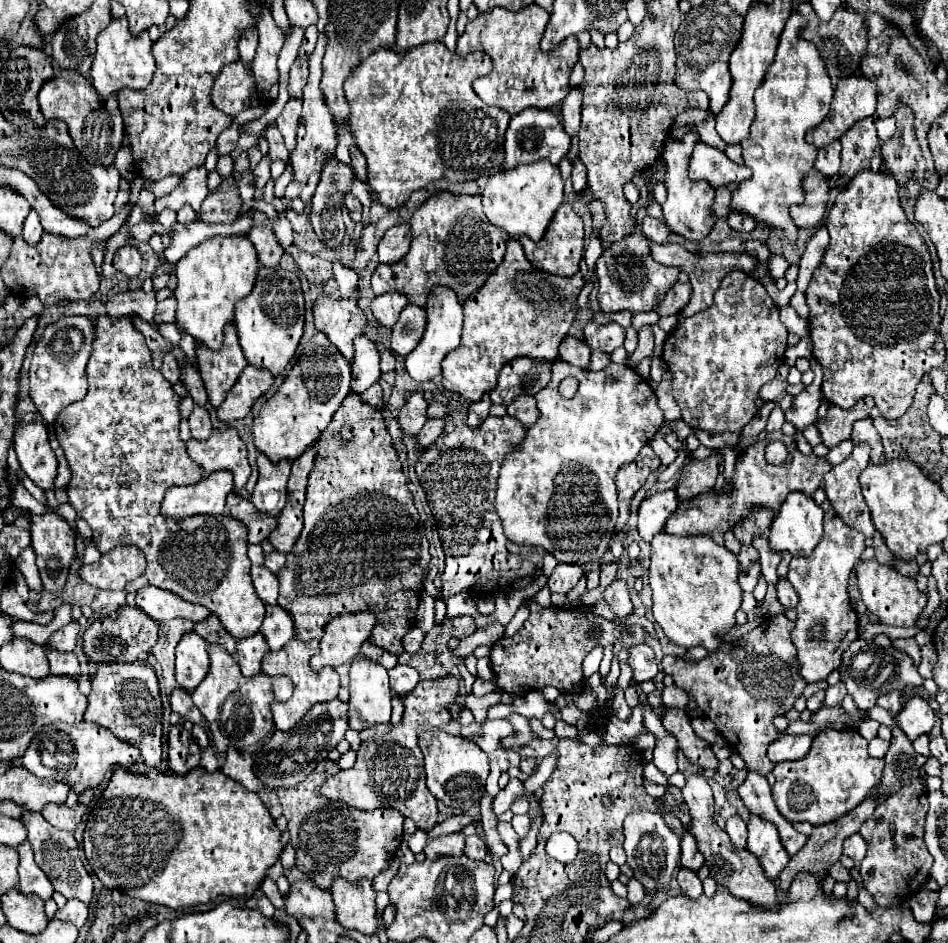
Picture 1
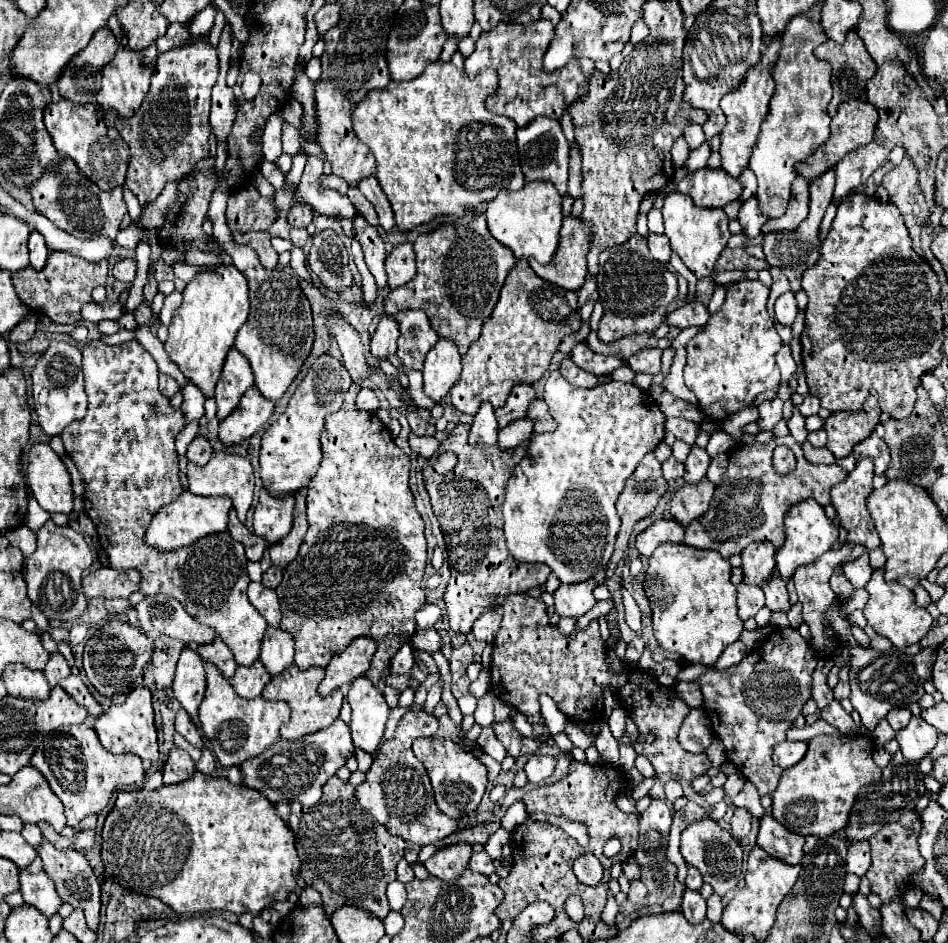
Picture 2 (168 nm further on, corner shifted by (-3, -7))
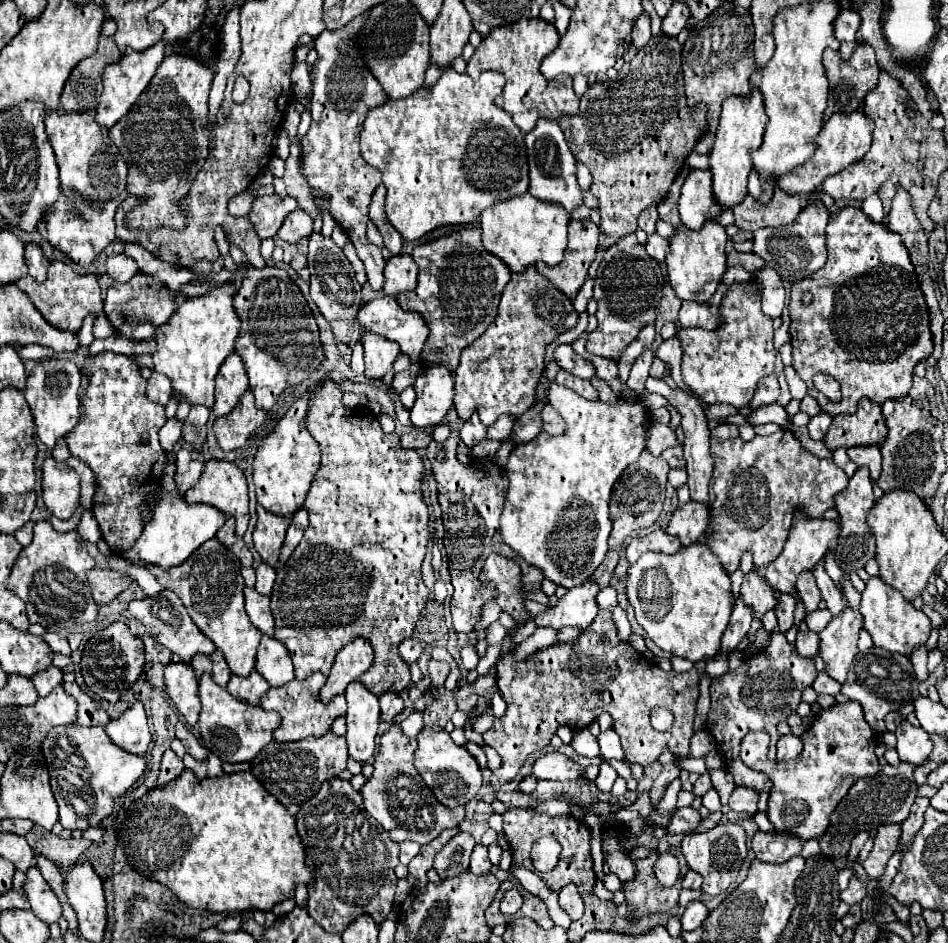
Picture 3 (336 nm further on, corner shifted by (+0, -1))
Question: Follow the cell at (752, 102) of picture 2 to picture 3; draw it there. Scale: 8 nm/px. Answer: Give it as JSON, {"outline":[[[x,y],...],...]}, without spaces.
{"outline":[[[753,88],[751,94],[745,98],[733,96],[723,102],[721,120],[719,120],[719,128],[715,134],[715,144],[713,144],[713,150],[709,156],[709,170],[713,174],[713,192],[721,206],[733,208],[735,204],[739,204],[745,198],[747,176],[753,170],[749,150],[761,146],[765,124],[767,124],[767,114],[765,114],[763,98],[757,88]]]}

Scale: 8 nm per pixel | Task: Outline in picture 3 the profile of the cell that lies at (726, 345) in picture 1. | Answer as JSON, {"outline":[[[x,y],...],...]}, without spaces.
{"outline":[[[757,282],[731,284],[719,306],[721,326],[717,330],[681,328],[677,338],[683,348],[681,372],[685,384],[707,404],[731,404],[743,408],[751,402],[757,382],[773,374],[775,348],[771,318],[761,310],[761,286]]]}

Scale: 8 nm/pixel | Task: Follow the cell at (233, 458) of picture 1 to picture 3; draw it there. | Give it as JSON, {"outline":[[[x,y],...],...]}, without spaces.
{"outline":[[[207,460],[205,462],[205,468],[203,468],[203,474],[197,482],[197,486],[189,488],[185,494],[183,494],[185,502],[189,504],[197,504],[197,502],[205,502],[205,504],[211,504],[215,508],[219,508],[221,512],[225,512],[227,516],[233,516],[235,518],[235,534],[237,536],[243,536],[245,530],[247,530],[247,524],[249,524],[249,496],[247,496],[247,480],[245,480],[245,474],[233,464],[233,462],[227,462],[227,460]]]}

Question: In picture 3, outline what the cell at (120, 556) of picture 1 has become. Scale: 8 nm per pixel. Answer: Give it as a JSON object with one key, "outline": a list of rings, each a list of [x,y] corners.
{"outline":[[[93,568],[87,574],[87,582],[91,586],[93,600],[99,606],[103,606],[103,604],[109,604],[119,592],[127,590],[133,580],[127,574],[119,574],[119,572],[113,572],[113,570]]]}

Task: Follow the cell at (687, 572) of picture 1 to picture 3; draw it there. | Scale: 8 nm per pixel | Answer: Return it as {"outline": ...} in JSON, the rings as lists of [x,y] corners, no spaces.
{"outline":[[[695,542],[689,548],[681,548],[679,554],[657,554],[645,552],[627,572],[627,598],[635,610],[635,618],[647,636],[667,654],[689,658],[691,662],[713,658],[719,650],[721,634],[729,624],[729,614],[733,606],[731,580],[723,570],[719,558],[705,546]]]}

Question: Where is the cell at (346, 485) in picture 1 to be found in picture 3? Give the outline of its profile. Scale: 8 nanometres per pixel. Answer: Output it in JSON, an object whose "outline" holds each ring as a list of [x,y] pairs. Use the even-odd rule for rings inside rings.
{"outline":[[[325,382],[325,386],[321,390],[317,390],[317,394],[313,396],[313,400],[309,402],[309,410],[307,410],[307,430],[309,434],[319,442],[319,448],[321,448],[321,468],[319,472],[315,474],[315,480],[311,482],[311,488],[307,492],[307,500],[305,500],[305,508],[309,512],[309,526],[305,530],[305,536],[303,540],[299,542],[299,546],[295,548],[295,552],[291,554],[289,562],[285,566],[281,566],[277,570],[277,580],[275,580],[275,586],[273,586],[273,592],[271,592],[271,610],[273,610],[273,616],[275,616],[275,638],[281,640],[291,658],[293,658],[293,666],[295,666],[295,678],[307,678],[311,672],[323,672],[325,676],[329,674],[331,670],[331,664],[333,664],[333,658],[335,654],[349,642],[353,642],[355,638],[363,636],[371,642],[373,650],[375,650],[375,662],[373,666],[361,676],[361,682],[375,694],[383,694],[387,690],[391,692],[401,692],[409,682],[411,682],[411,674],[409,674],[409,666],[399,658],[397,654],[397,646],[401,640],[405,638],[411,638],[413,634],[413,628],[415,628],[415,622],[419,620],[419,614],[421,610],[425,608],[427,604],[427,596],[429,596],[429,590],[425,588],[423,580],[421,580],[421,564],[423,564],[423,558],[425,558],[425,552],[427,552],[427,540],[429,540],[429,530],[427,530],[427,518],[429,518],[429,512],[427,512],[427,504],[423,502],[423,494],[421,494],[421,476],[423,476],[423,460],[421,456],[415,452],[415,450],[405,450],[399,446],[399,436],[393,432],[393,434],[385,434],[381,430],[381,424],[377,422],[377,416],[375,414],[369,414],[369,408],[365,406],[357,406],[353,410],[345,408],[343,402],[341,402],[341,396],[343,396],[343,390],[341,390],[341,382]],[[323,438],[329,440],[335,440],[335,448],[329,446],[327,450],[323,448]]]}

